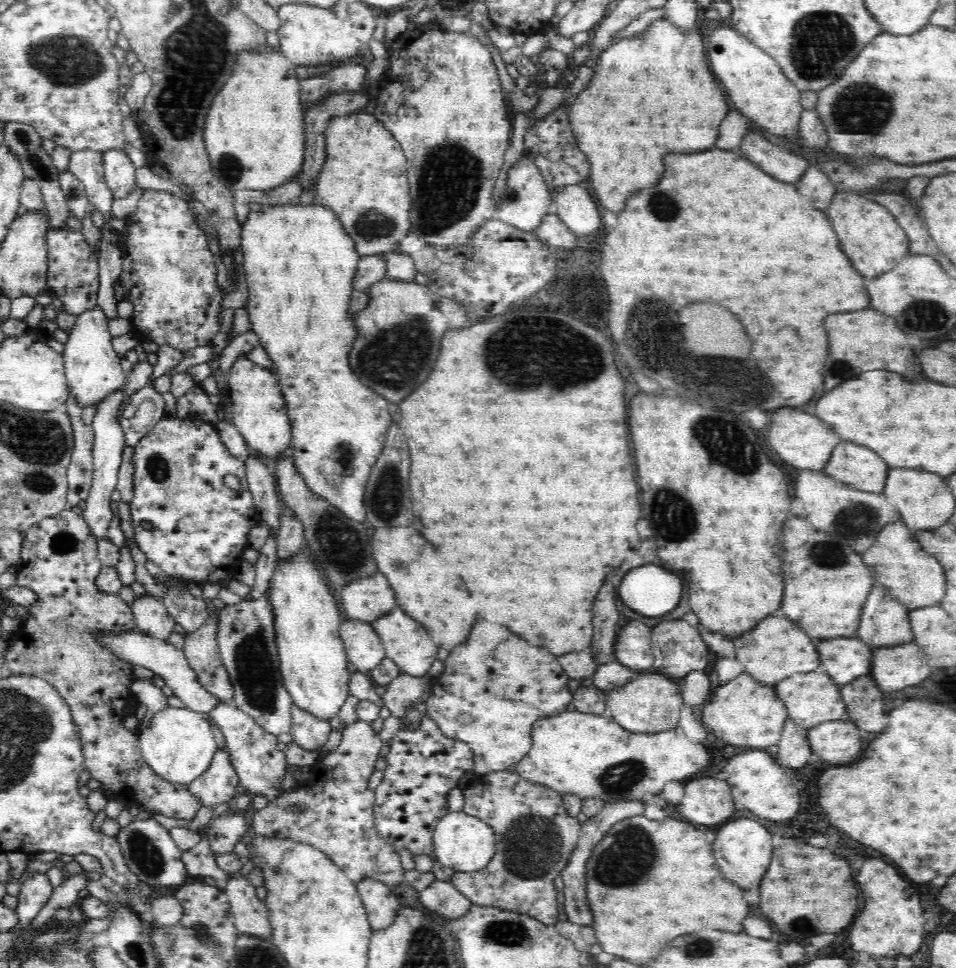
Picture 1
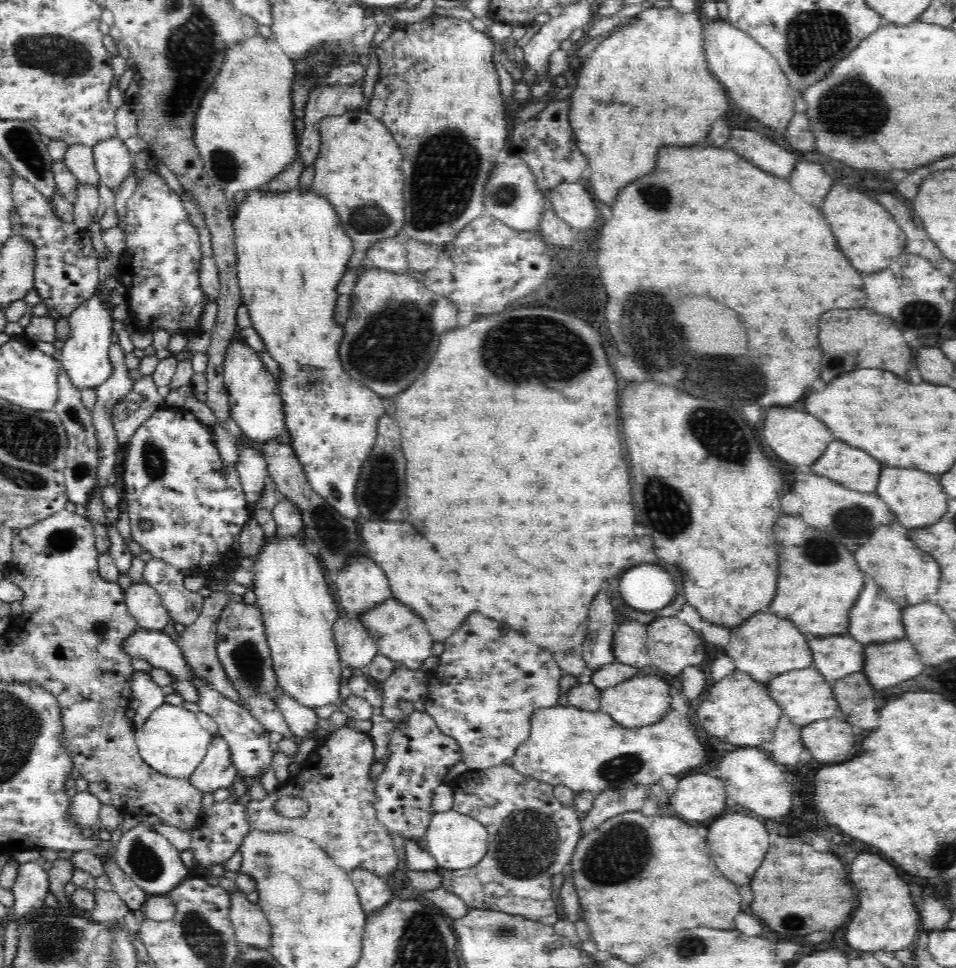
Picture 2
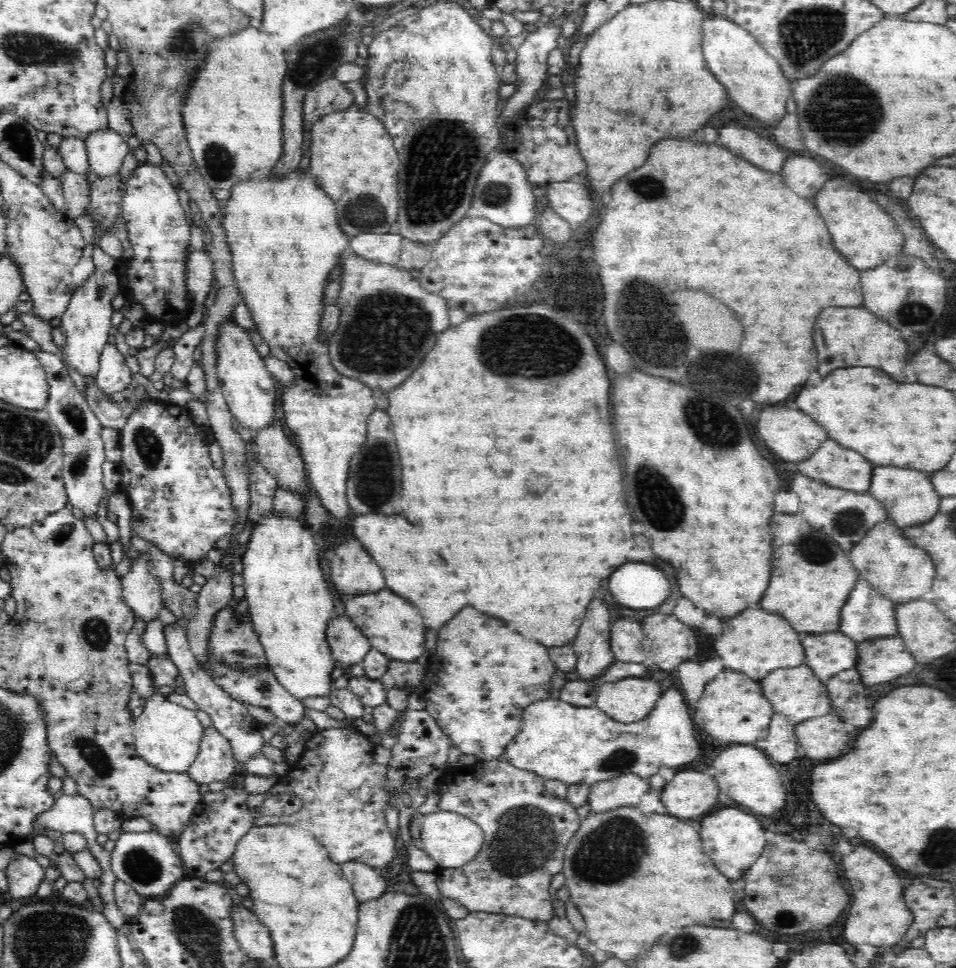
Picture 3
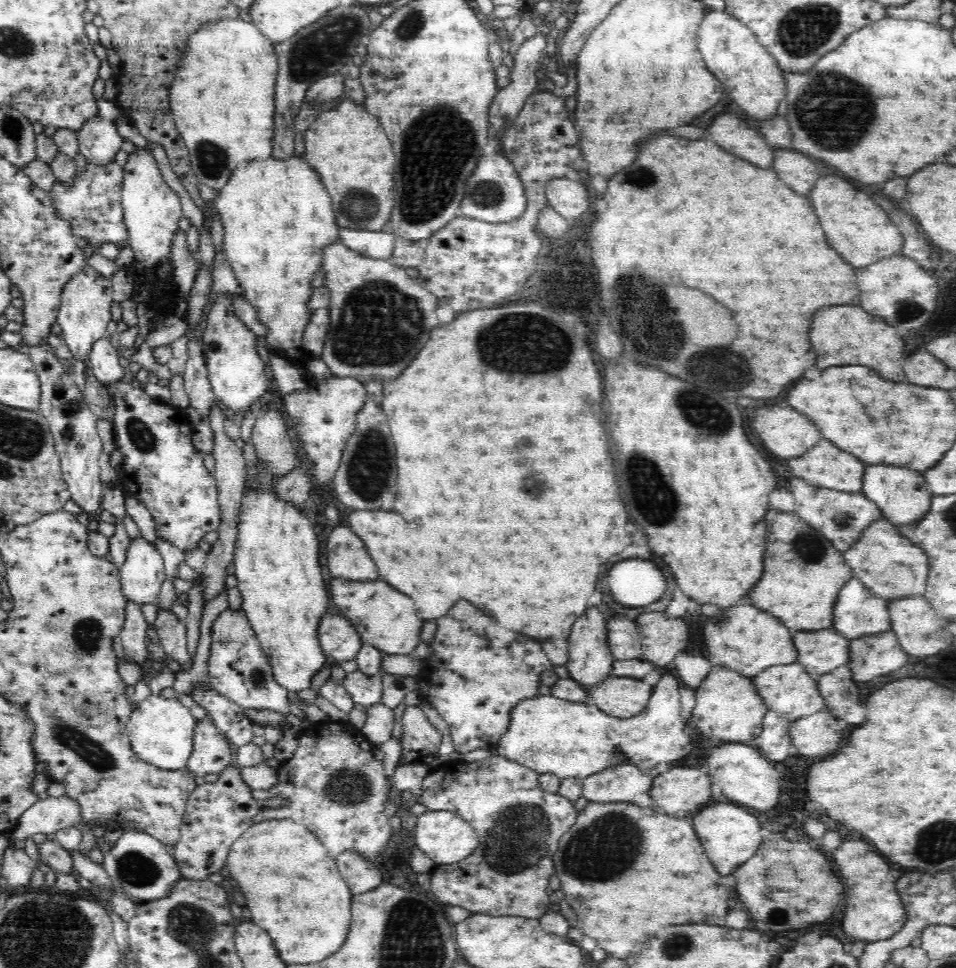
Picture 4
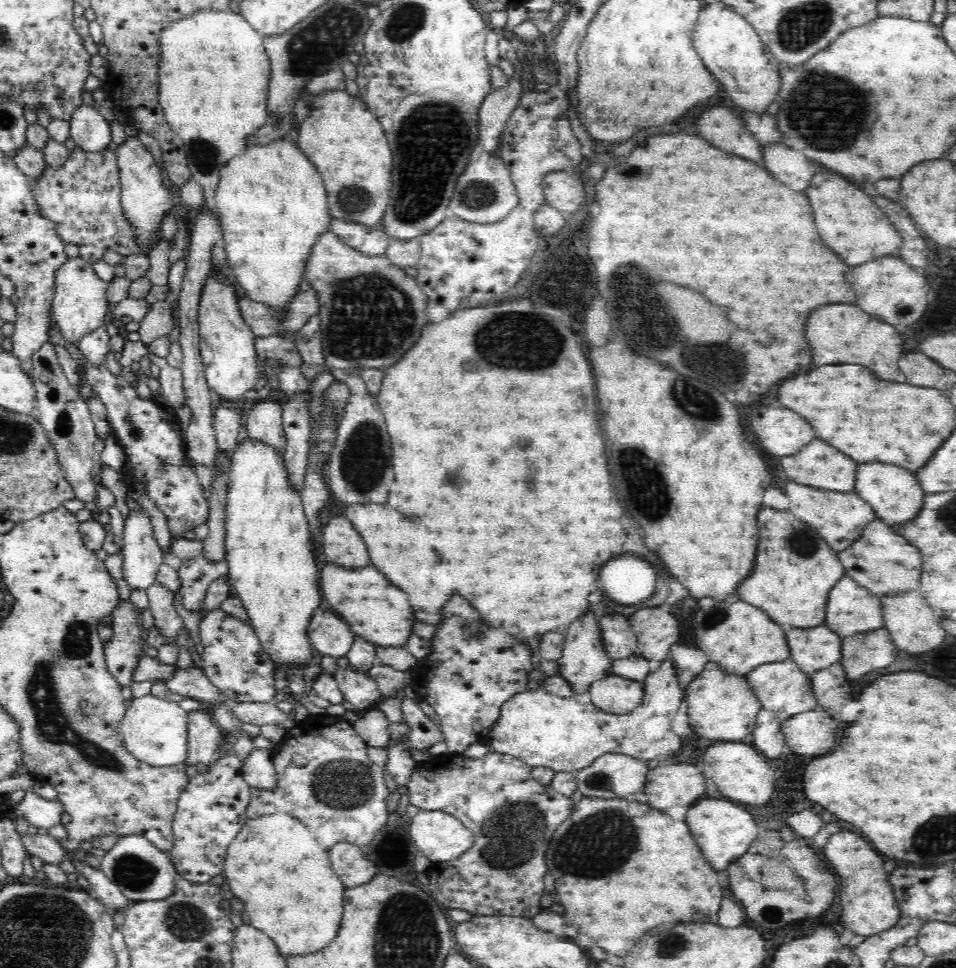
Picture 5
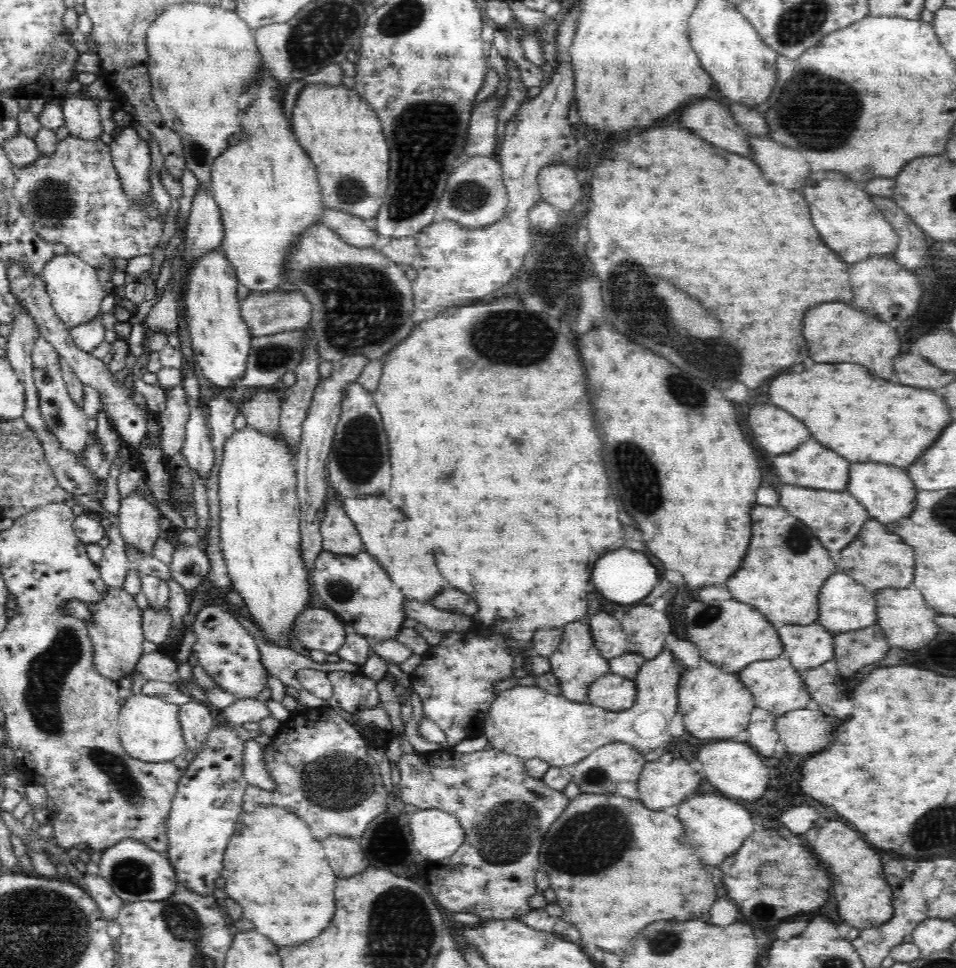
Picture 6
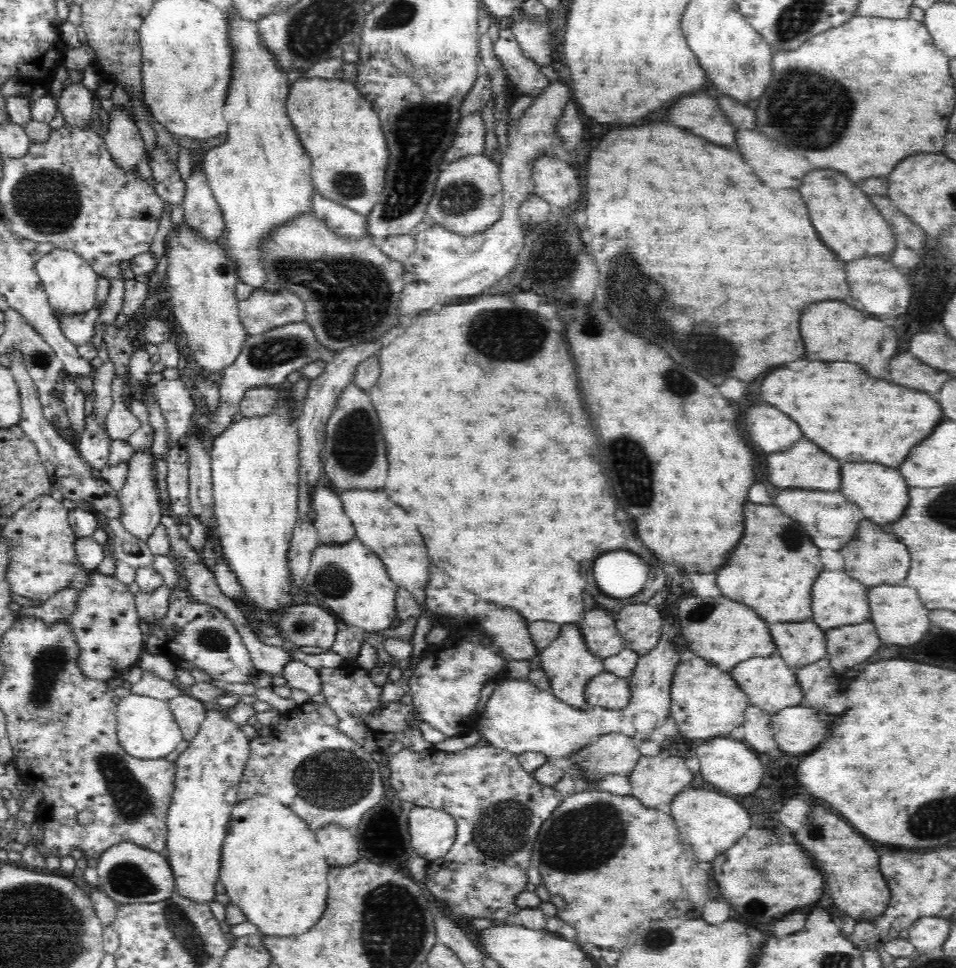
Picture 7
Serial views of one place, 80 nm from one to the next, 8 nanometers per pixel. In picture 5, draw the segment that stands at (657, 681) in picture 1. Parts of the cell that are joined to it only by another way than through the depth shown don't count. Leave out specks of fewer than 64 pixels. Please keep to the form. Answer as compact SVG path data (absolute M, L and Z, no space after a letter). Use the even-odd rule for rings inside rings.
M610 674L594 681L589 688L591 703L610 714L627 714L639 705L643 690L638 681Z

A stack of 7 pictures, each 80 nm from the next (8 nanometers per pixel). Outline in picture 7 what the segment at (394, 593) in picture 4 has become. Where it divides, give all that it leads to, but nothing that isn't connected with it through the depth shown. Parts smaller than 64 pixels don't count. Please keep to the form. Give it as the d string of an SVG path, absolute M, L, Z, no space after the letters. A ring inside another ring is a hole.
M356 534L343 543L318 542L311 550L309 567L304 577L303 586L306 586L306 590L318 602L321 602L321 606L332 612L339 619L339 622L346 626L357 626L362 628L363 632L374 634L390 628L391 622L394 620L394 593L397 584L389 577L382 559L364 545Z

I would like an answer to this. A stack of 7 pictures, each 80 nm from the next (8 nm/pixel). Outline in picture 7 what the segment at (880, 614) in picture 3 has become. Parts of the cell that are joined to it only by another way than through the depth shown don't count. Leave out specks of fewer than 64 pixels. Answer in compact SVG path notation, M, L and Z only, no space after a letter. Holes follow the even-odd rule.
M822 570L812 584L811 621L824 631L840 625L870 621L867 587L840 570Z

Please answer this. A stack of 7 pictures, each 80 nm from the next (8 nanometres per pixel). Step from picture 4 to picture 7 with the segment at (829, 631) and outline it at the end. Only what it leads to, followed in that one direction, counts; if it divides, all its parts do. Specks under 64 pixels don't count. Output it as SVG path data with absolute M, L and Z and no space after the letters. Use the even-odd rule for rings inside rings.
M811 619L800 622L773 622L768 624L775 654L792 669L816 662L826 656L823 629Z

